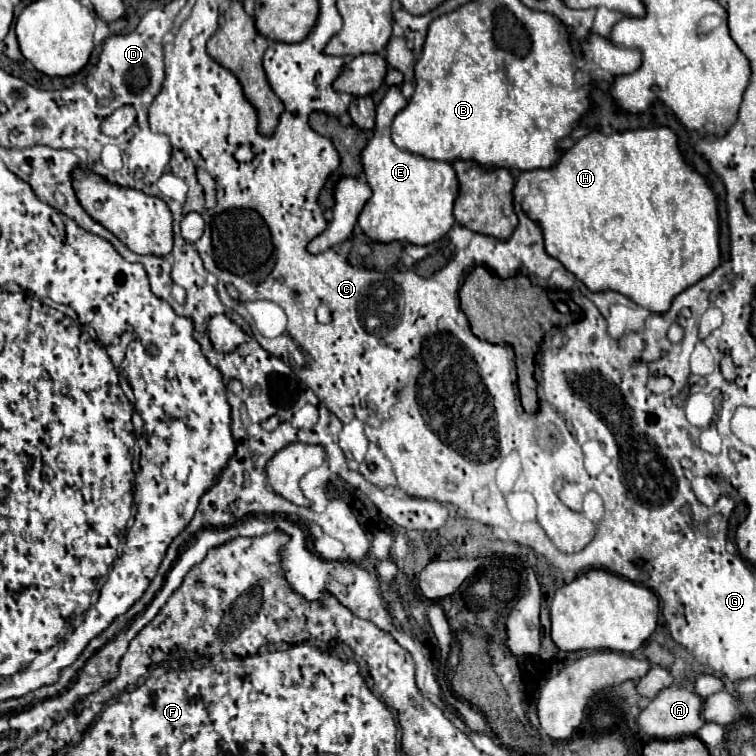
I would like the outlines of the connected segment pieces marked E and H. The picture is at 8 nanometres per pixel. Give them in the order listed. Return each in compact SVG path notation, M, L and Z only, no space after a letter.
M392 86L376 108L374 136L362 152L362 164L366 180L372 188L372 198L366 202L358 216L358 226L374 242L410 242L430 244L440 240L454 224L452 206L458 194L458 180L448 162L436 162L418 154L400 150L390 138L392 120L404 110L406 98L400 88Z
M646 128L646 130L628 130L622 134L612 134L606 136L602 132L590 132L582 140L578 140L562 158L558 161L558 166L532 170L532 172L522 172L516 180L514 186L514 202L522 206L522 210L536 222L540 222L544 230L544 246L546 252L560 260L578 280L582 280L590 290L600 292L600 290L616 290L634 300L636 304L644 306L650 312L666 312L672 304L672 298L686 290L688 286L696 284L710 272L718 268L718 212L716 212L716 196L706 184L706 180L696 174L682 158L678 150L678 140L676 134L668 128Z

